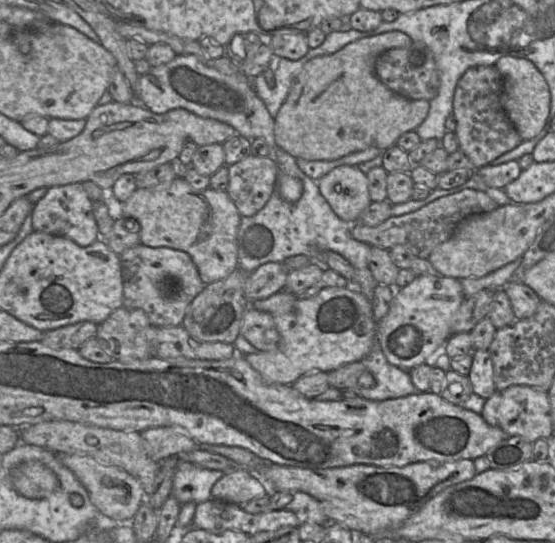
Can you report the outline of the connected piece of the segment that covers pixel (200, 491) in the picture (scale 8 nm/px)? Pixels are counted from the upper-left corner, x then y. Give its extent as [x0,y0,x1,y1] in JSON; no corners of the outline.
[171,461,224,505]

